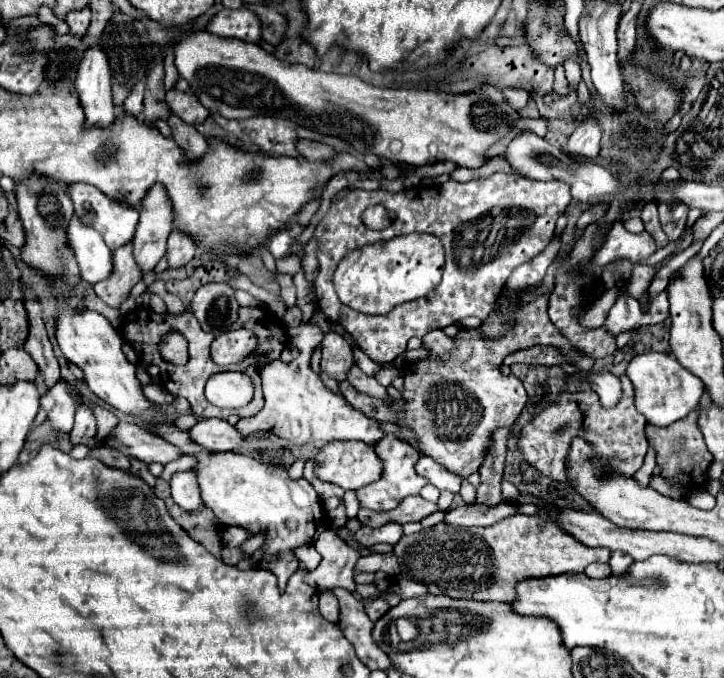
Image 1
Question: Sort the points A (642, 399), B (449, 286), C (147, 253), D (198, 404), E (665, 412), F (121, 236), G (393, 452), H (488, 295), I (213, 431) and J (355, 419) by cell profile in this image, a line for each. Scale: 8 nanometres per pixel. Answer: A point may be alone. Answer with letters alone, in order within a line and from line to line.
A E
B H
C
D
F
G
I
J

